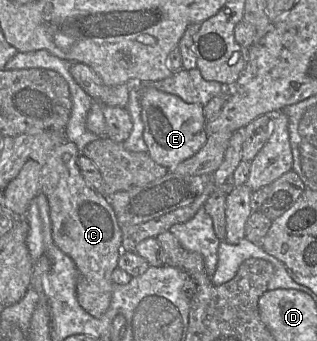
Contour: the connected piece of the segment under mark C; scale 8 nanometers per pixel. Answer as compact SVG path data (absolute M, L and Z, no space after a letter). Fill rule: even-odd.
M69 140L57 145L42 167L39 192L48 200L54 244L75 263L77 300L87 313L100 318L111 302L112 272L118 267L122 252L122 234L108 198L89 187L83 179L77 165L79 155L77 146Z

